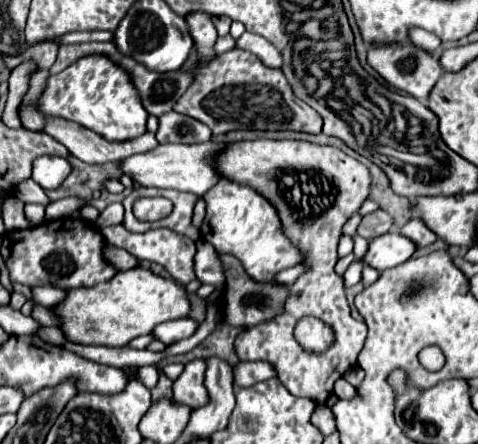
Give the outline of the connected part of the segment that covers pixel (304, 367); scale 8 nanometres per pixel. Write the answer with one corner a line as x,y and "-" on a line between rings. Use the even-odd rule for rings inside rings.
288,139
230,143
222,153
216,153
214,167
222,179
254,189
274,205
282,225
286,225
286,237
302,253
302,265
308,269
290,285
290,295
284,301
282,313
260,325
246,327
236,337
234,351
240,361
268,361
274,367
276,377
292,395
326,403
332,395
334,383
358,363
358,355
366,339
366,323
356,321
350,315
344,295
344,279
334,271
334,267
338,261
342,225
368,197
370,173
360,161
348,157
336,147
-
312,169
314,175
310,173
-
306,315
318,317
334,329
336,341
326,353
306,353
294,341
294,325

